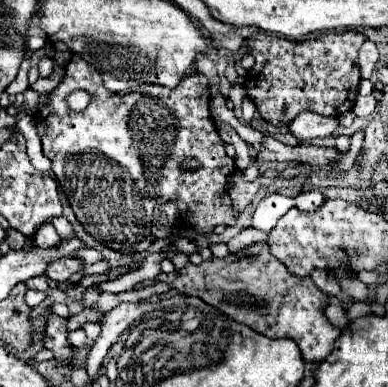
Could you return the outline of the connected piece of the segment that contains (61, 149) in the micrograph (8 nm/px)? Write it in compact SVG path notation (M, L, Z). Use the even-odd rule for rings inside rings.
M72 55L66 65L66 75L60 85L48 95L48 105L36 111L36 127L42 139L44 155L52 161L52 173L56 175L62 191L66 193L78 221L88 233L104 241L108 247L118 251L148 251L154 237L150 233L152 209L164 201L178 201L178 215L184 215L184 223L194 227L198 233L210 233L216 225L234 225L236 217L232 207L218 203L226 191L230 175L234 173L234 159L226 155L224 141L220 139L216 125L210 117L210 85L202 73L192 73L180 79L174 89L164 85L148 85L146 93L110 93L102 77L88 61L80 55ZM74 89L90 93L90 105L76 113L68 107L66 97ZM198 159L200 167L192 171L182 169L182 161Z

